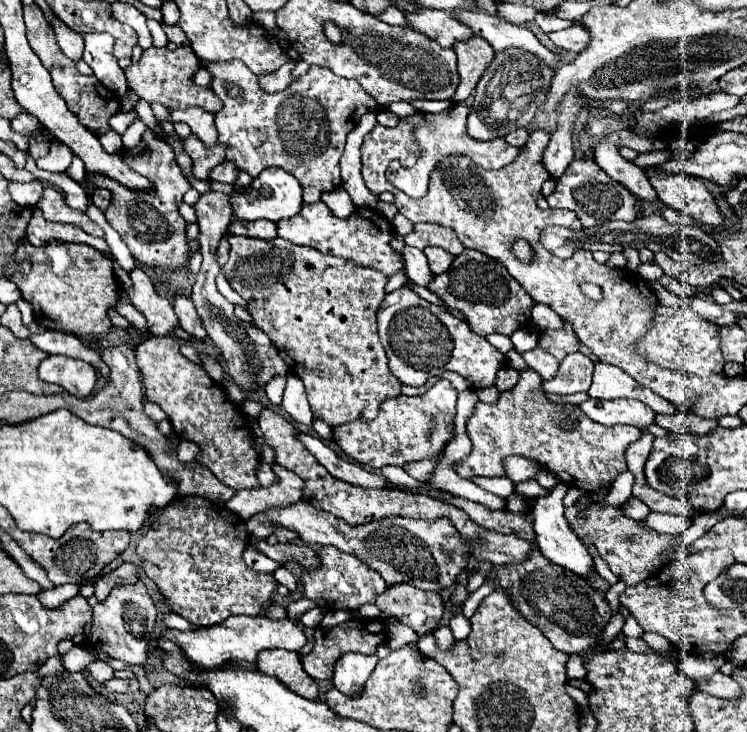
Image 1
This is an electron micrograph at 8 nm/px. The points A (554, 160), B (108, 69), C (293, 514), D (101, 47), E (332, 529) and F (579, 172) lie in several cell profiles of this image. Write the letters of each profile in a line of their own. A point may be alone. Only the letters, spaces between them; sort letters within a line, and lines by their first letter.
A
B D
C E
F

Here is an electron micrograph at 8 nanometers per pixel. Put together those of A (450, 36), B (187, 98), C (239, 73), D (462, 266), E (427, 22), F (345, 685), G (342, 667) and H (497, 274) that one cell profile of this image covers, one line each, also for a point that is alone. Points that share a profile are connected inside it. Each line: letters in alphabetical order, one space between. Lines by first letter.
A E
B
C
D H
F G

